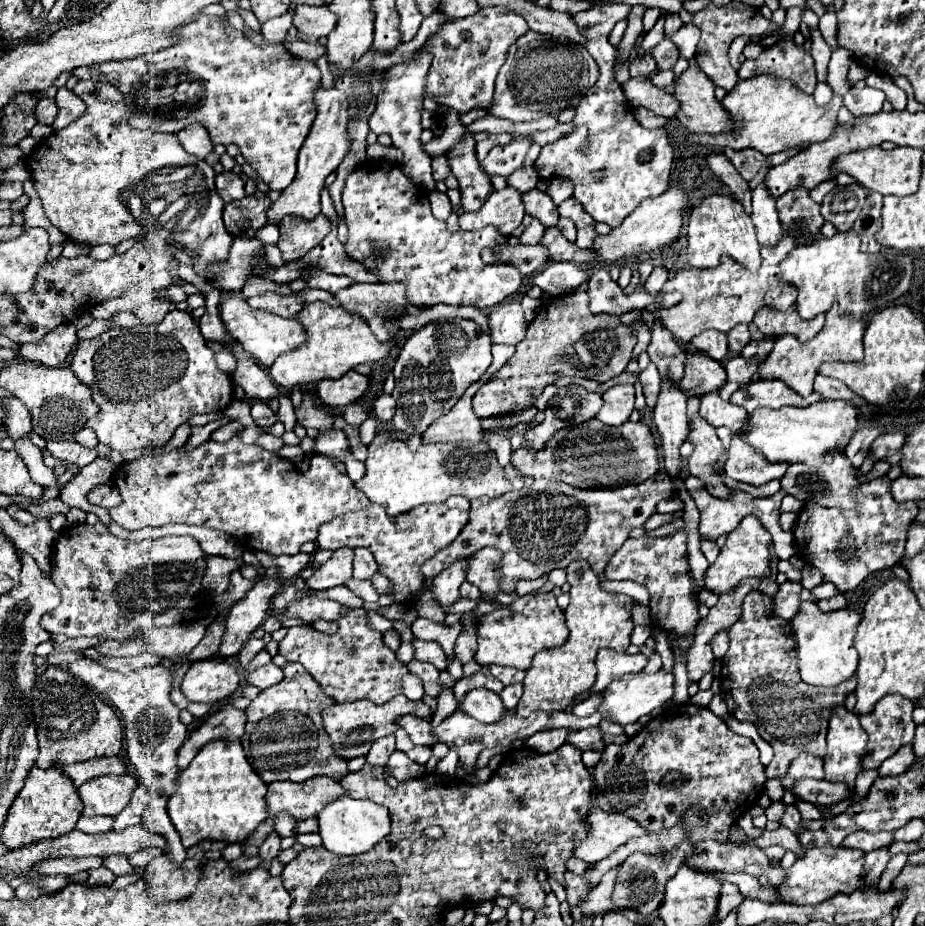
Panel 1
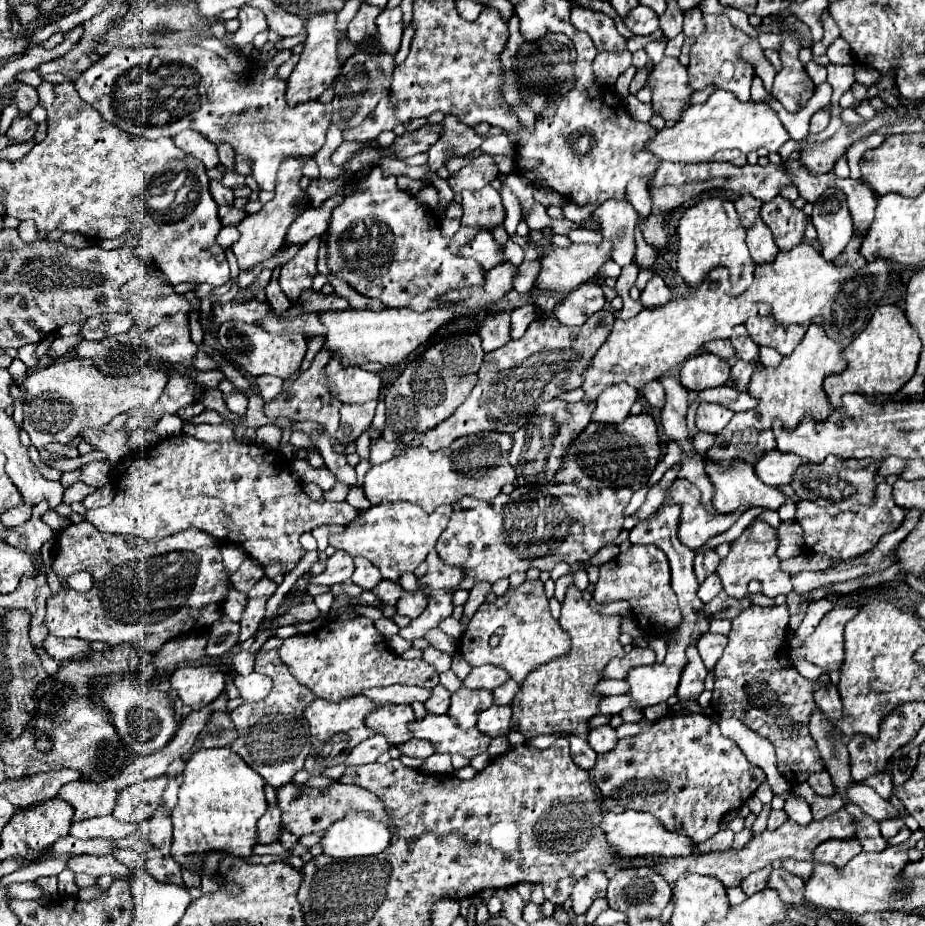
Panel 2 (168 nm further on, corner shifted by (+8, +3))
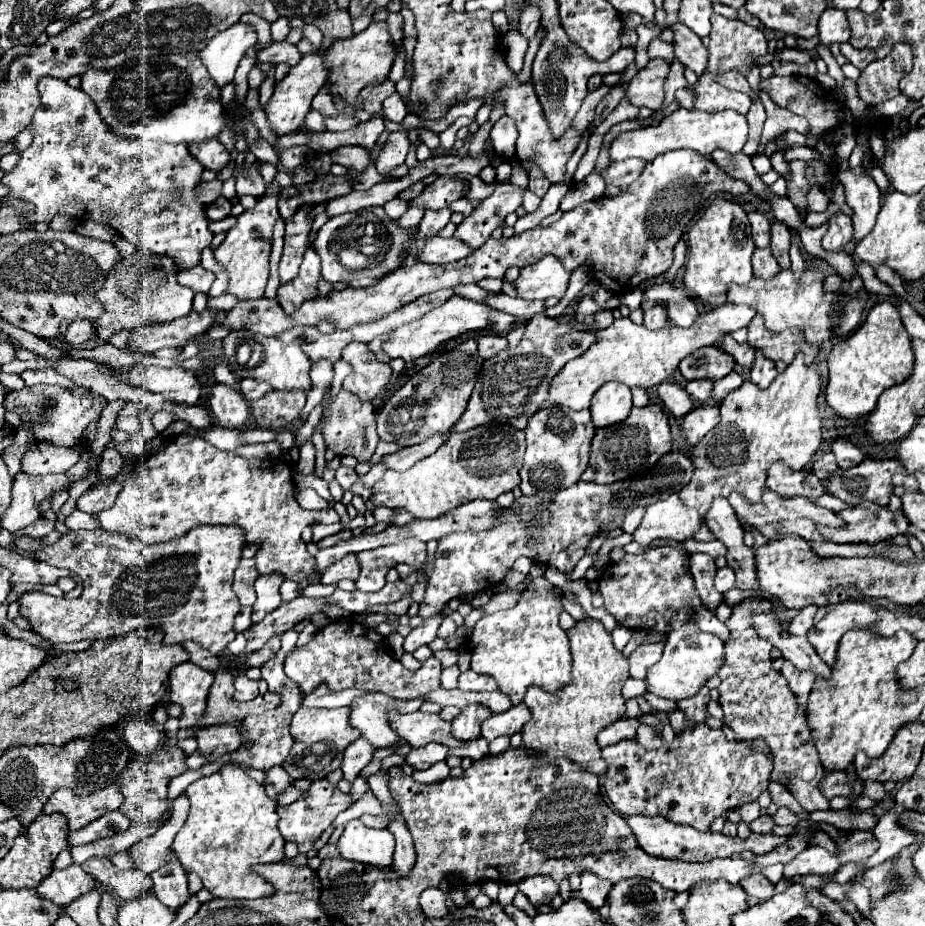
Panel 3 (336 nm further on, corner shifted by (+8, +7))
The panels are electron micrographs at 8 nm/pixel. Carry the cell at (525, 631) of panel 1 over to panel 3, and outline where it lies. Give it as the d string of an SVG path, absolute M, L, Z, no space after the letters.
M543 575L529 577L515 607L495 615L483 615L467 641L471 669L495 677L499 689L511 697L513 705L523 701L529 685L541 685L547 691L555 691L571 681L571 653L567 647L567 635L559 627L559 613L563 611L557 601L560 595L562 593Z

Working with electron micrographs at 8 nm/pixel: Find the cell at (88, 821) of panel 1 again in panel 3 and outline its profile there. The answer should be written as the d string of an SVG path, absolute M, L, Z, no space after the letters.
M111 811L99 817L97 821L91 821L89 825L85 825L85 829L69 831L68 843L69 845L83 845L83 843L91 843L103 837L111 837L127 829L129 829L129 819L121 811Z

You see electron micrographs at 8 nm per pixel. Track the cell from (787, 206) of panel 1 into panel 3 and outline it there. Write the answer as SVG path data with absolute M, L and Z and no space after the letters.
M771 221L771 251L777 257L779 267L791 267L789 263L789 247L791 247L791 231L783 221Z

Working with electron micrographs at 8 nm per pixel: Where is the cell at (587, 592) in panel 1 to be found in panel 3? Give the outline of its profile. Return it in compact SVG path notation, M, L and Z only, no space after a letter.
M597 619L577 621L575 627L567 629L573 651L573 679L569 685L549 693L539 685L531 685L525 693L523 703L531 709L533 719L523 727L523 745L545 753L547 761L567 757L579 763L591 773L605 773L607 763L601 757L597 745L597 733L609 723L617 721L625 713L625 699L621 695L623 683L629 679L629 661L615 649L611 633Z

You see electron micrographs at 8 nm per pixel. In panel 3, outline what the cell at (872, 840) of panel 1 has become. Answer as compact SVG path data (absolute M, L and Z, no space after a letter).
M811 845L805 851L801 851L791 863L785 865L783 877L795 877L795 875L823 875L829 877L839 869L837 855L825 851L823 847Z

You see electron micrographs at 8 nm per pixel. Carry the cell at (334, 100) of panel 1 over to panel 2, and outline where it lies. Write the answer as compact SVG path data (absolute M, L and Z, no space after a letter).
M289 157L281 163L281 169L277 173L277 185L275 185L275 197L271 201L267 201L257 213L245 217L239 223L239 233L241 237L231 245L231 251L235 253L237 261L239 261L239 269L241 271L251 271L255 269L259 263L271 259L279 247L283 245L285 233L289 229L289 225L293 223L295 217L299 217L307 205L295 205L297 199L305 197L305 191L299 187L299 179L303 175L303 161L299 157Z

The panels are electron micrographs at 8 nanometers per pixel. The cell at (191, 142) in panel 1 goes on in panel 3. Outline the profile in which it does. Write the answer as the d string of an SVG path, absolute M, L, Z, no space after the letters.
M203 141L203 143L191 143L189 145L189 153L205 167L205 169L211 169L215 173L219 173L229 161L229 153L227 149L217 141Z

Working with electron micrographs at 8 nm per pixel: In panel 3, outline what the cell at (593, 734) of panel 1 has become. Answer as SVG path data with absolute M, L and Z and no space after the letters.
M621 719L621 721L613 721L613 725L607 725L605 729L601 729L601 733L597 735L597 743L599 747L607 747L607 745L615 745L623 739L633 739L637 733L637 719Z

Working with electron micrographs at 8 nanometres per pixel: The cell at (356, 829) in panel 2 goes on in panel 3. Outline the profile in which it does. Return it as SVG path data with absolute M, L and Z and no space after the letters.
M361 819L349 821L337 843L341 857L375 867L391 867L393 847L395 839L387 829L367 827Z

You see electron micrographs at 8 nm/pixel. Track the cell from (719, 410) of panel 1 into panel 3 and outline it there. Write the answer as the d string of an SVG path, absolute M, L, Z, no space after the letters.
M699 405L689 413L683 421L685 439L691 445L697 445L707 431L711 431L719 421L719 407L717 405Z

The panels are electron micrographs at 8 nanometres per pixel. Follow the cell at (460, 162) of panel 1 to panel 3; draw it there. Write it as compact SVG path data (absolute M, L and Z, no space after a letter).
M495 185L495 191L479 201L473 213L461 221L455 237L473 249L479 249L491 233L503 225L503 219L521 207L521 193L523 189L517 185Z

